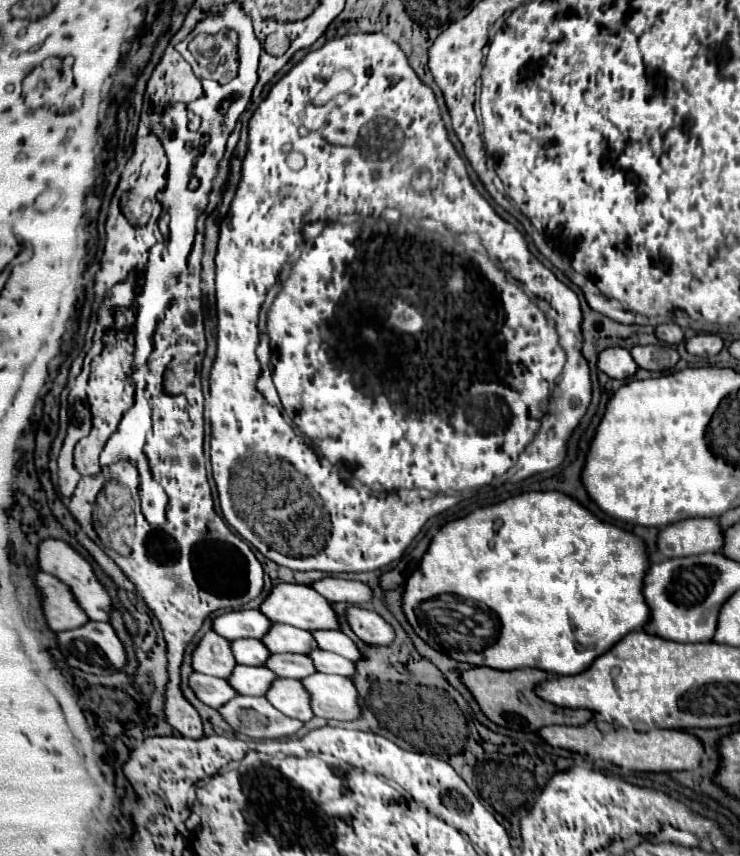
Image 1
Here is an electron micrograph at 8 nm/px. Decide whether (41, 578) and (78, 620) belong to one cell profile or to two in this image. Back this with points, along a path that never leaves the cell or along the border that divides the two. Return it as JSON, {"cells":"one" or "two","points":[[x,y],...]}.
{"cells":"one","points":[[64,595]]}

